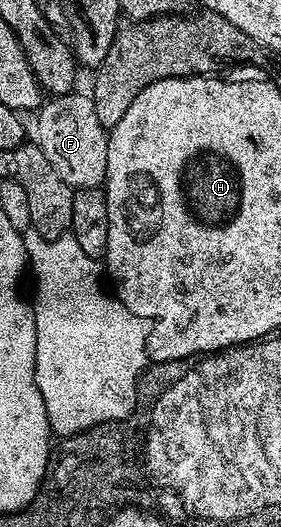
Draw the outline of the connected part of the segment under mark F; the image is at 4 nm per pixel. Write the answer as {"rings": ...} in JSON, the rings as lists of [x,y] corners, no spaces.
{"rings":[[[72,93],[48,98],[38,108],[39,120],[35,123],[37,146],[49,157],[49,165],[61,173],[61,181],[65,181],[73,189],[80,187],[99,187],[107,178],[108,128],[97,121],[97,113],[93,109],[90,94]]]}

